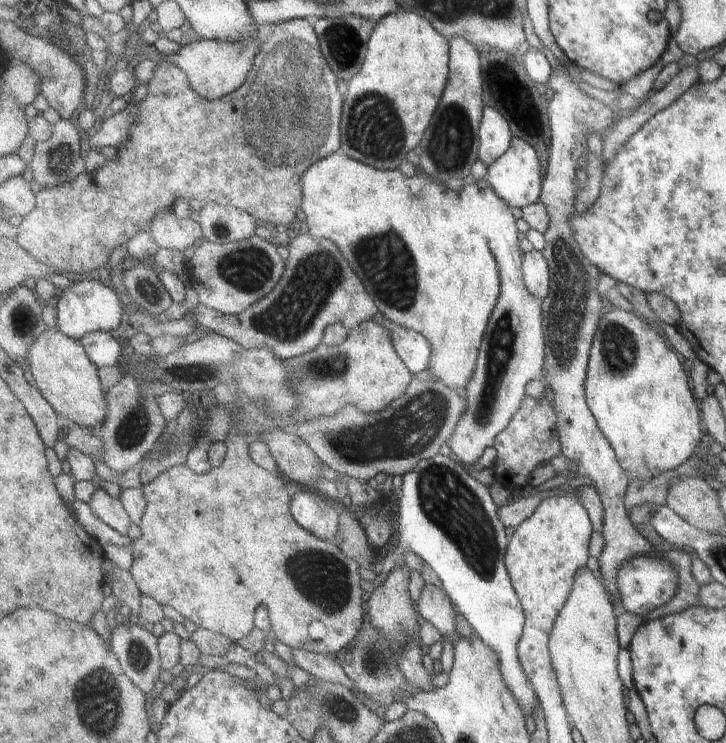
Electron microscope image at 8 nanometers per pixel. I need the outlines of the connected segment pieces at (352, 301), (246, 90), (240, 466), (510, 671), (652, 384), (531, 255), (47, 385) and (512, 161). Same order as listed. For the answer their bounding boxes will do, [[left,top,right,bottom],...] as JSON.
[[193,232,380,361],[15,19,343,273],[129,420,367,656],[396,455,539,716],[586,306,702,481],[523,249,550,300],[29,327,108,431],[485,136,544,209]]

